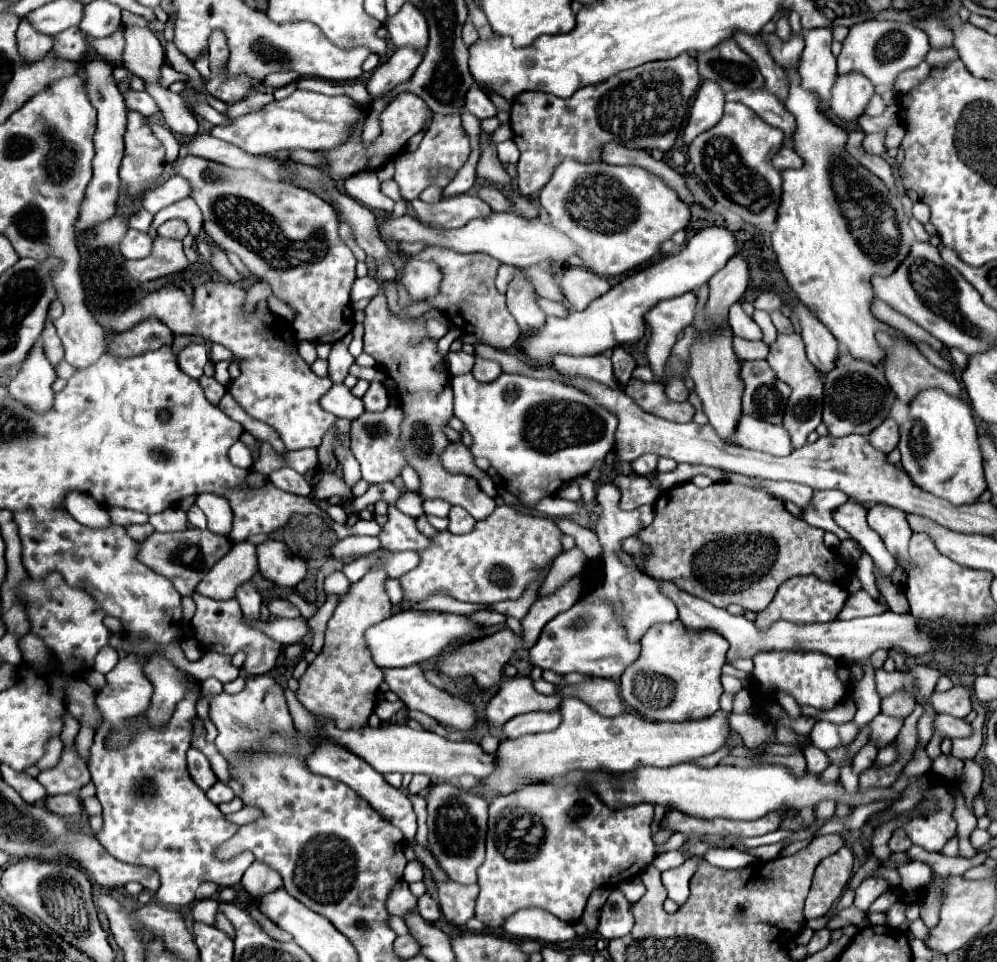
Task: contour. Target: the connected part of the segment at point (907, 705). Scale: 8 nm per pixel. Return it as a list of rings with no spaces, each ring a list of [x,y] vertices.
[[[905,689],[895,691],[893,695],[885,697],[881,703],[881,713],[895,715],[895,717],[907,717],[913,709],[915,709],[915,699]]]

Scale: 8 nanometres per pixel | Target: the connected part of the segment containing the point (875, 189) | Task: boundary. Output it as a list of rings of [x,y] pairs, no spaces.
[[[789,67],[785,69],[785,73],[789,77],[789,93],[783,99],[783,105],[797,121],[797,129],[793,131],[791,139],[793,139],[793,149],[803,159],[803,167],[781,171],[783,193],[777,209],[775,231],[771,233],[773,251],[777,255],[777,263],[789,287],[805,305],[809,305],[815,311],[815,315],[823,321],[823,325],[835,335],[841,349],[849,351],[855,359],[879,365],[885,353],[875,341],[875,331],[887,331],[891,335],[901,335],[901,333],[885,325],[883,321],[877,321],[871,315],[869,311],[873,299],[871,277],[893,273],[909,253],[909,247],[915,241],[915,237],[913,231],[909,229],[909,219],[903,213],[901,199],[891,191],[887,191],[881,179],[877,179],[853,157],[849,157],[849,153],[845,151],[847,131],[835,125],[823,111],[819,111],[817,97],[811,91],[803,91],[797,67]]]

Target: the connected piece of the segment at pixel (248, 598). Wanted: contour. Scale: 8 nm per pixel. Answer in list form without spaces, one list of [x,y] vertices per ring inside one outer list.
[[[253,581],[243,583],[243,585],[237,589],[235,599],[239,601],[241,611],[243,611],[243,615],[247,617],[247,621],[257,621],[257,619],[261,617],[261,597],[259,597],[257,587],[255,587]]]

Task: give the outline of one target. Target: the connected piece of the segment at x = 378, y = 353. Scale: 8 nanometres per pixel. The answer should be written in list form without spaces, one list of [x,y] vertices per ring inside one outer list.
[[[373,297],[365,307],[363,321],[363,343],[365,353],[369,353],[381,371],[387,373],[393,381],[397,381],[399,405],[405,411],[405,419],[401,423],[401,443],[405,451],[407,463],[417,471],[421,487],[417,495],[423,499],[443,499],[451,505],[459,505],[467,509],[477,521],[487,519],[495,509],[495,499],[487,497],[475,479],[465,475],[449,475],[445,467],[441,467],[441,451],[449,445],[445,435],[445,427],[453,417],[453,391],[451,377],[443,369],[445,357],[437,351],[437,339],[427,337],[425,315],[415,317],[411,321],[401,319],[391,313],[385,297]]]

